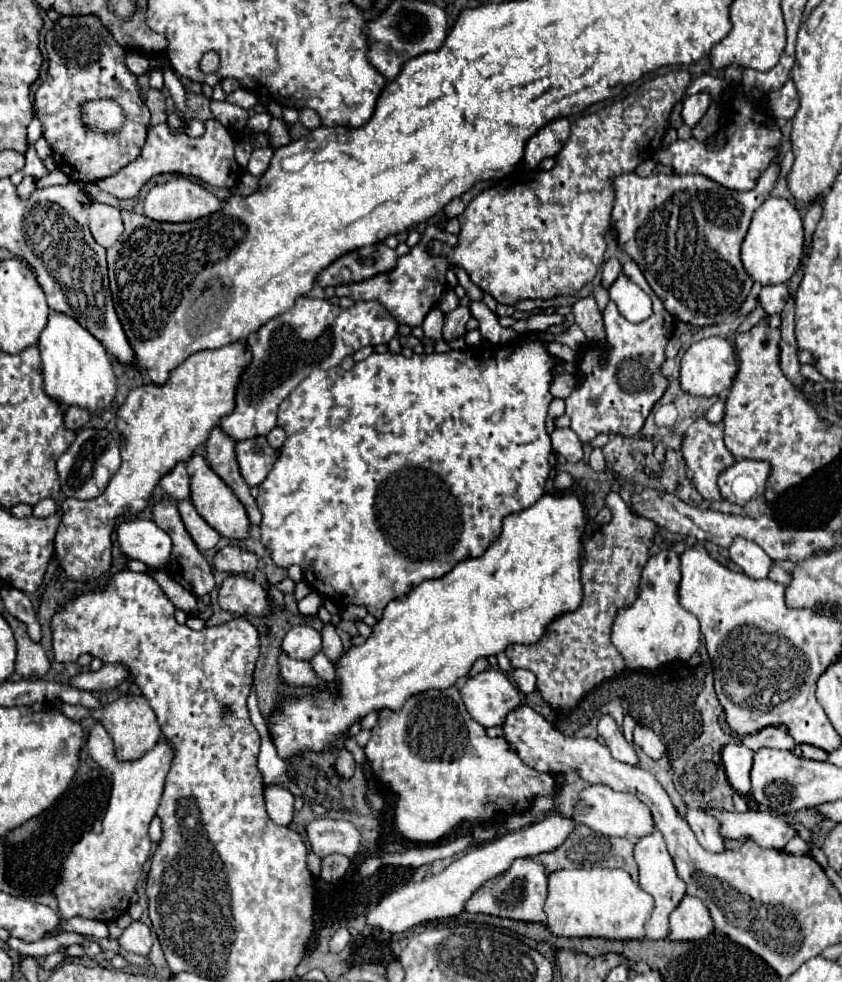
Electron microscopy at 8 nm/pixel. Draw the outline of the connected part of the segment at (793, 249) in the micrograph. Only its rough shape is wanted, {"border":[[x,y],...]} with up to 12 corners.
{"border":[[771,196],[753,214],[741,260],[763,286],[799,268],[803,220]]}

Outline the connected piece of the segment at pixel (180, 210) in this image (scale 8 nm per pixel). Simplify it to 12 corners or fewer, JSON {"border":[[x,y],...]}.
{"border":[[177,176],[151,188],[143,214],[193,222],[221,210],[207,188]]}

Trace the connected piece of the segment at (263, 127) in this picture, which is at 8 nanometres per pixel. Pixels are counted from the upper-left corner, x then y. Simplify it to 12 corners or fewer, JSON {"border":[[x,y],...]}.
{"border":[[255,114],[249,118],[253,132],[267,132],[271,114]]}

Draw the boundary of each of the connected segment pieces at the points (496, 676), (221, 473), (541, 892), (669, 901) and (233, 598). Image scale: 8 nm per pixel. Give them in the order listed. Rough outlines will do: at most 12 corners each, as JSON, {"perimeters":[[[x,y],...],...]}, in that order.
{"perimeters":[[[487,668],[461,688],[481,726],[503,726],[521,694],[501,670]],[[213,426],[205,444],[209,468],[235,492],[251,524],[261,512],[245,484],[235,440]],[[517,858],[465,912],[543,924],[547,872]],[[663,836],[639,838],[639,886],[655,908],[645,938],[665,938],[669,914],[685,896]],[[229,574],[219,606],[237,616],[261,616],[269,594],[253,578]]]}

